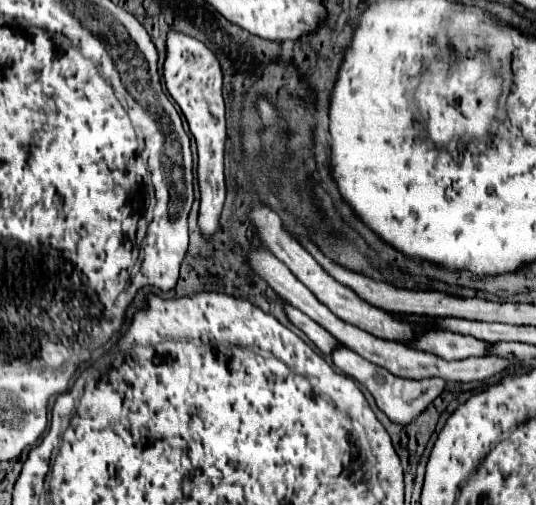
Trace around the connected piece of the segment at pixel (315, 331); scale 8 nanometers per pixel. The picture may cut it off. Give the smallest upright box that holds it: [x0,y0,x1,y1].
[284,305,338,353]

